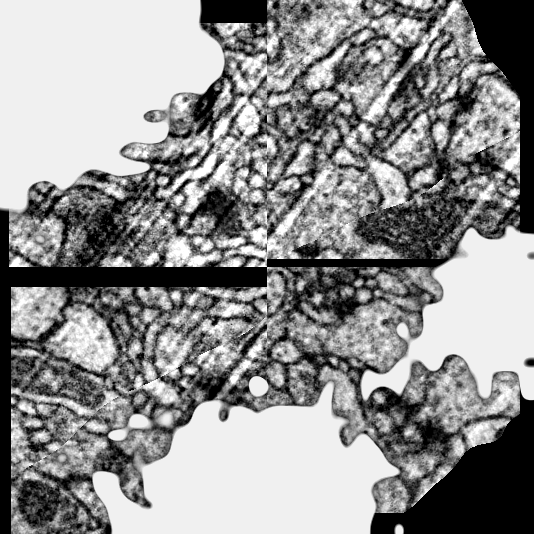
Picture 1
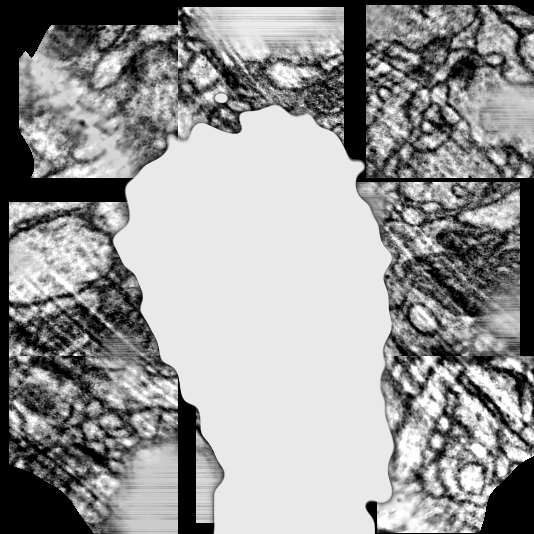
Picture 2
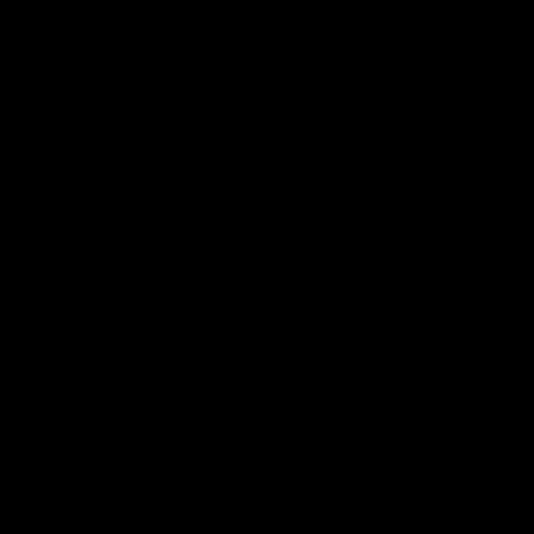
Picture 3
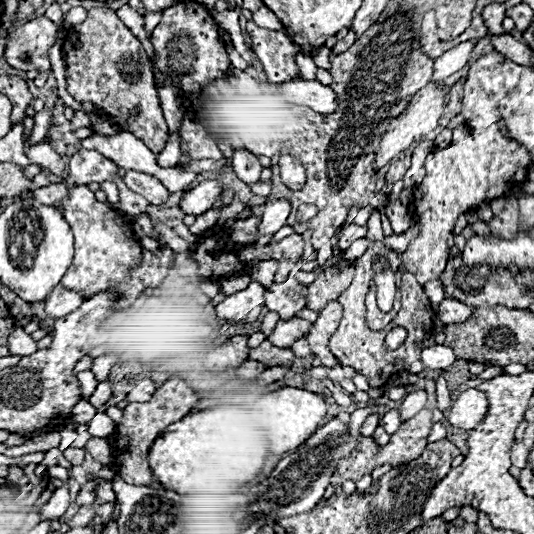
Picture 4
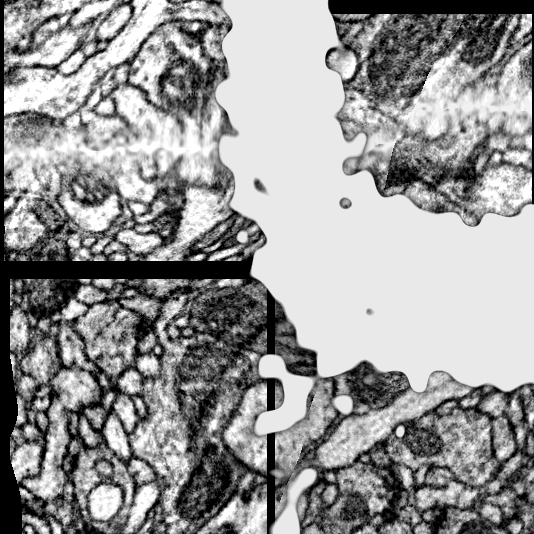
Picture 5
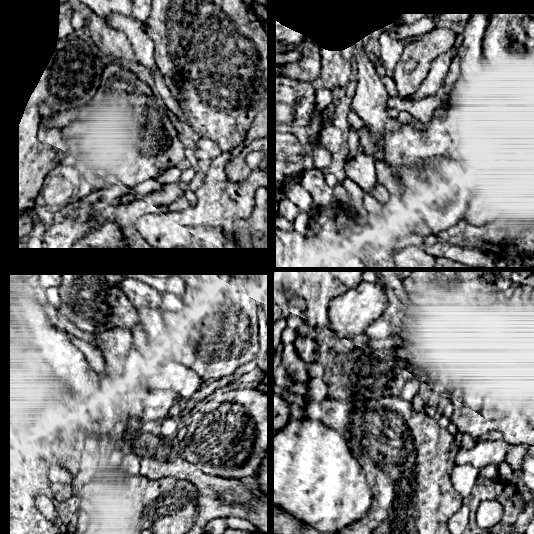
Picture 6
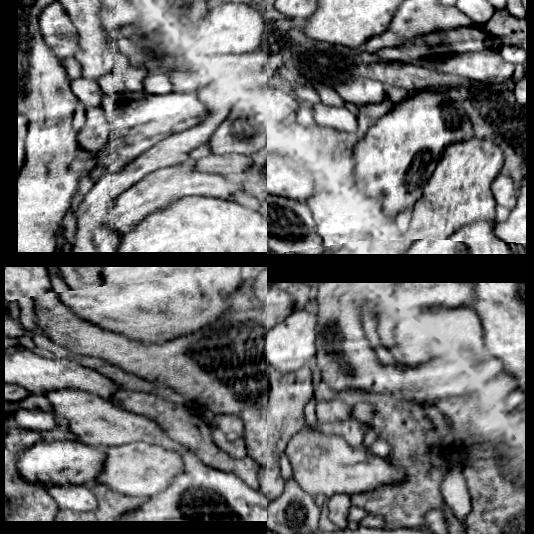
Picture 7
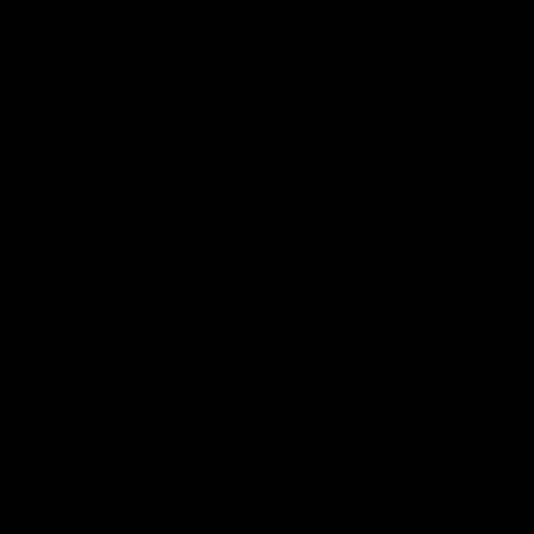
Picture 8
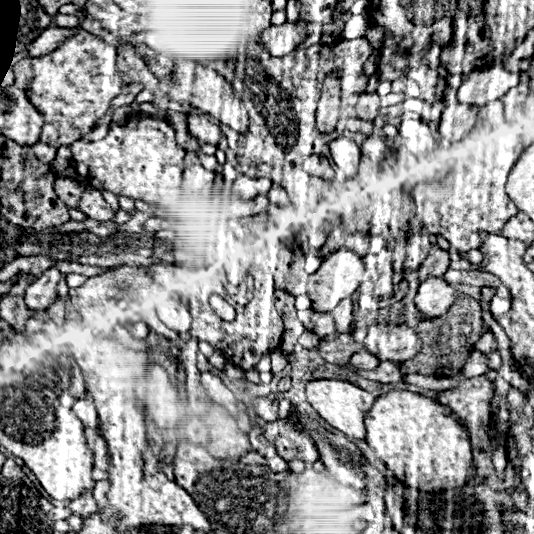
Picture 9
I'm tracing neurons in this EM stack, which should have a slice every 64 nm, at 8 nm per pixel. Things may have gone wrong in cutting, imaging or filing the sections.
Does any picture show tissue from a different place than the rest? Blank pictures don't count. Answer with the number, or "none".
7

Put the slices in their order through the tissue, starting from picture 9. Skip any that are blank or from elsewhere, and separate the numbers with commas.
9, 4, 1, 2, 5, 6

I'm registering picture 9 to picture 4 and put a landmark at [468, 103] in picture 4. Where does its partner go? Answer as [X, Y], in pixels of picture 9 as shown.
[113, 78]

